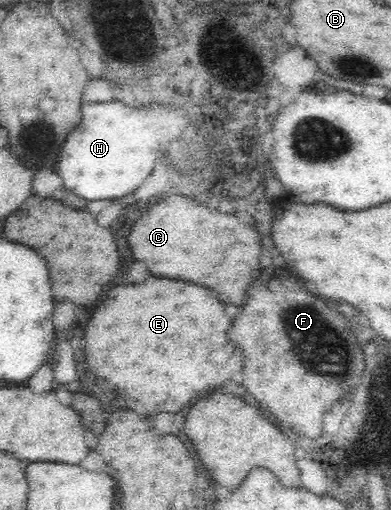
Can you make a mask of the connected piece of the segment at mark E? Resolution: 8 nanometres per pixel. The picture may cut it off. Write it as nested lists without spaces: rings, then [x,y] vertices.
[[[148,276],[142,284],[128,284],[128,286],[114,286],[106,292],[106,298],[98,302],[98,306],[94,308],[86,328],[84,328],[84,356],[86,356],[86,364],[88,370],[94,372],[100,378],[106,378],[108,384],[116,390],[116,392],[124,392],[126,396],[130,396],[132,400],[140,402],[148,414],[158,414],[158,412],[178,412],[184,404],[188,404],[192,400],[192,396],[208,386],[220,384],[224,380],[228,380],[232,376],[232,372],[240,370],[240,348],[228,340],[226,336],[228,330],[228,316],[224,314],[224,304],[216,298],[216,294],[204,286],[196,286],[196,284],[186,284],[180,280],[168,280],[168,278],[156,278],[156,276]]]

